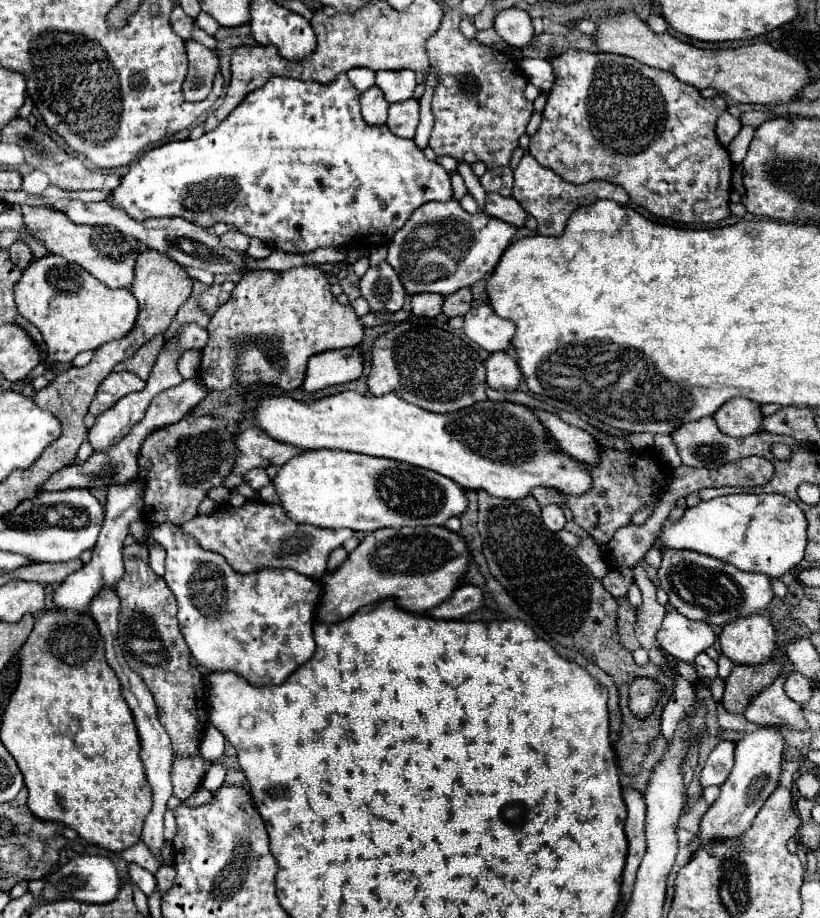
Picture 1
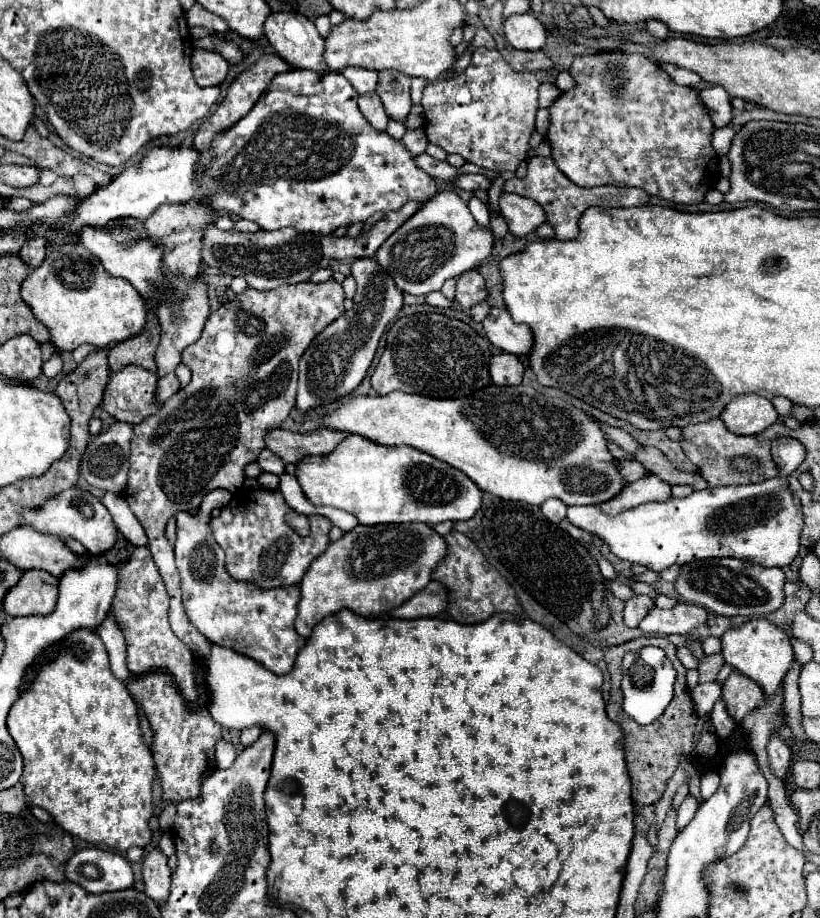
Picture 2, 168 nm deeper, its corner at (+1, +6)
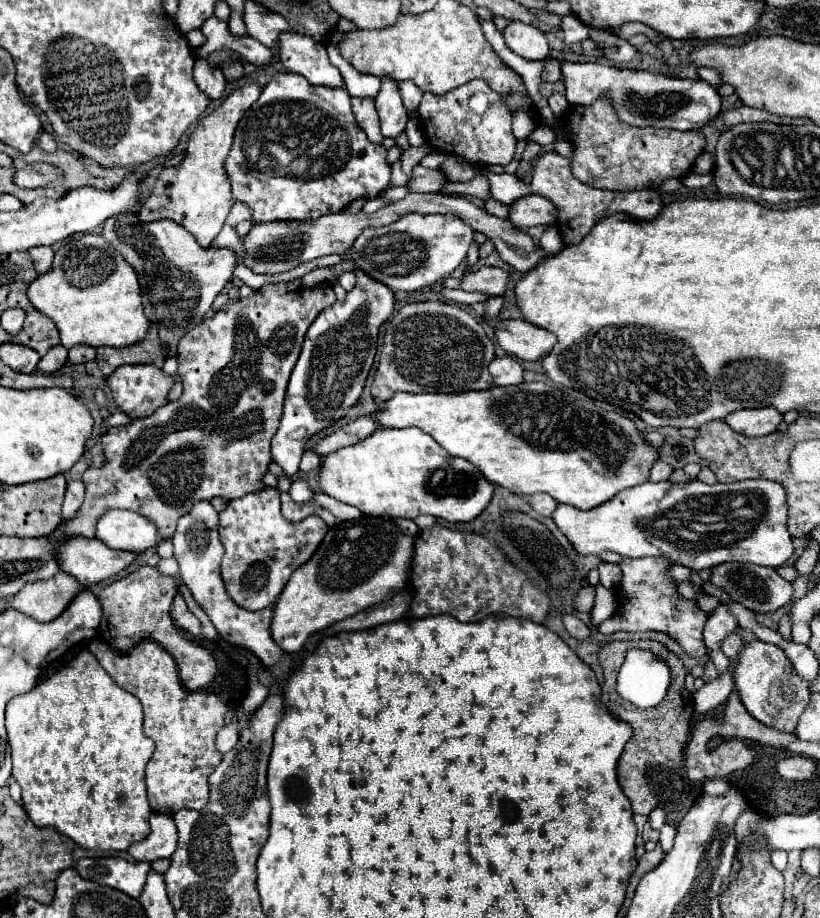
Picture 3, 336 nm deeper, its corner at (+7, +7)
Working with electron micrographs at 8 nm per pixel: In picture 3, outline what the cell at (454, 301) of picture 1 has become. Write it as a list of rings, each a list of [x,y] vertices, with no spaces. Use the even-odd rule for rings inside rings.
[[[481,268],[463,274],[461,290],[465,292],[481,292],[487,296],[501,296],[505,292],[509,274],[501,268]]]

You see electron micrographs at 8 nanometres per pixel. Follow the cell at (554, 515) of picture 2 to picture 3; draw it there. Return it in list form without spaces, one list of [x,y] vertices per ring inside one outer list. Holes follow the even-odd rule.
[[[533,494],[533,496],[527,498],[527,502],[529,502],[529,504],[533,506],[533,510],[539,512],[541,516],[551,516],[551,514],[555,512],[555,508],[557,508],[557,502],[555,502],[551,496],[547,496],[547,494]]]

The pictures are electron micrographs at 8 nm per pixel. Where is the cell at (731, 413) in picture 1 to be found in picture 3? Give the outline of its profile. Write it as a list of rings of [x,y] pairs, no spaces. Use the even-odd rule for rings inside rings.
[[[773,406],[737,410],[725,418],[725,422],[743,436],[767,436],[769,432],[775,432],[781,420],[783,416]]]

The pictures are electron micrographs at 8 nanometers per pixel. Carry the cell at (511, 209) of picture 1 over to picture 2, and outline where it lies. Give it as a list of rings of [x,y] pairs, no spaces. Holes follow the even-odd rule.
[[[503,193],[499,197],[499,207],[501,217],[507,221],[509,231],[515,237],[525,237],[547,221],[543,207],[539,207],[539,203],[535,203],[533,199],[521,195]]]

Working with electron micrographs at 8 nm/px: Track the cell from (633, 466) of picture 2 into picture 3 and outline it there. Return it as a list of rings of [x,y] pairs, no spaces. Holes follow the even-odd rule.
[[[657,460],[657,462],[653,462],[653,466],[651,466],[651,470],[649,470],[649,480],[651,480],[651,482],[667,480],[667,478],[671,476],[671,472],[673,472],[673,468],[671,468],[669,464]]]

